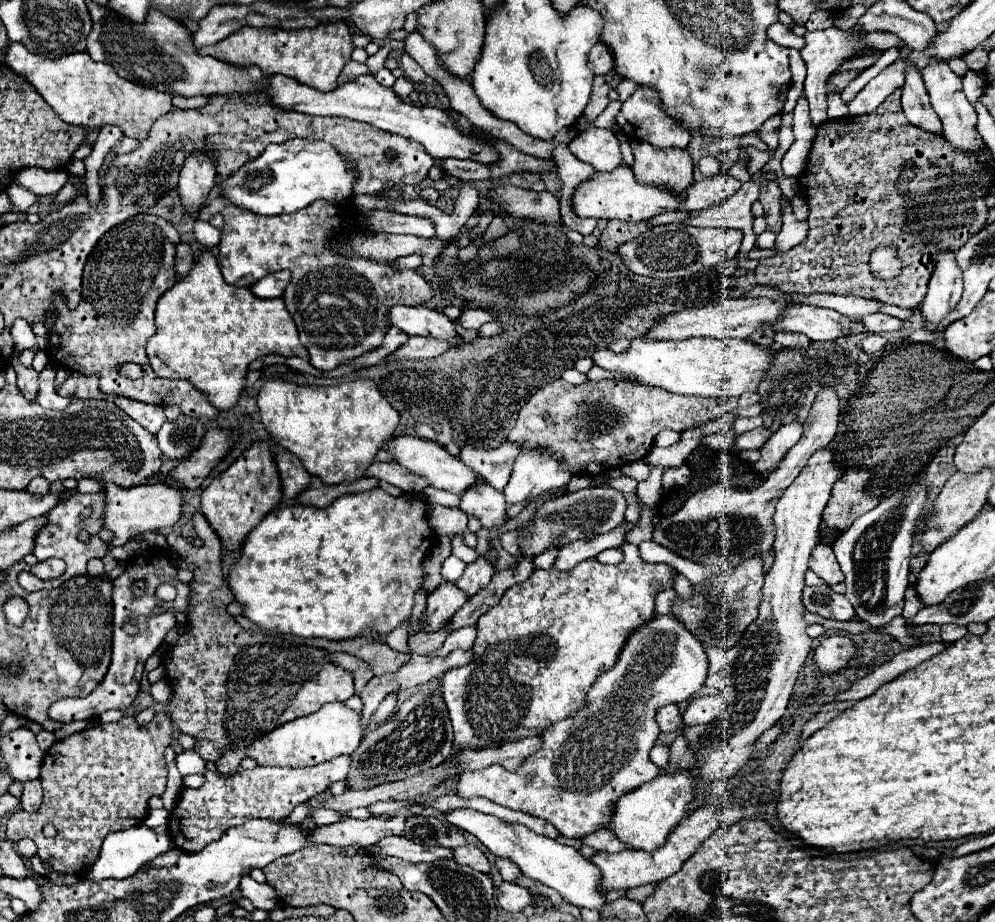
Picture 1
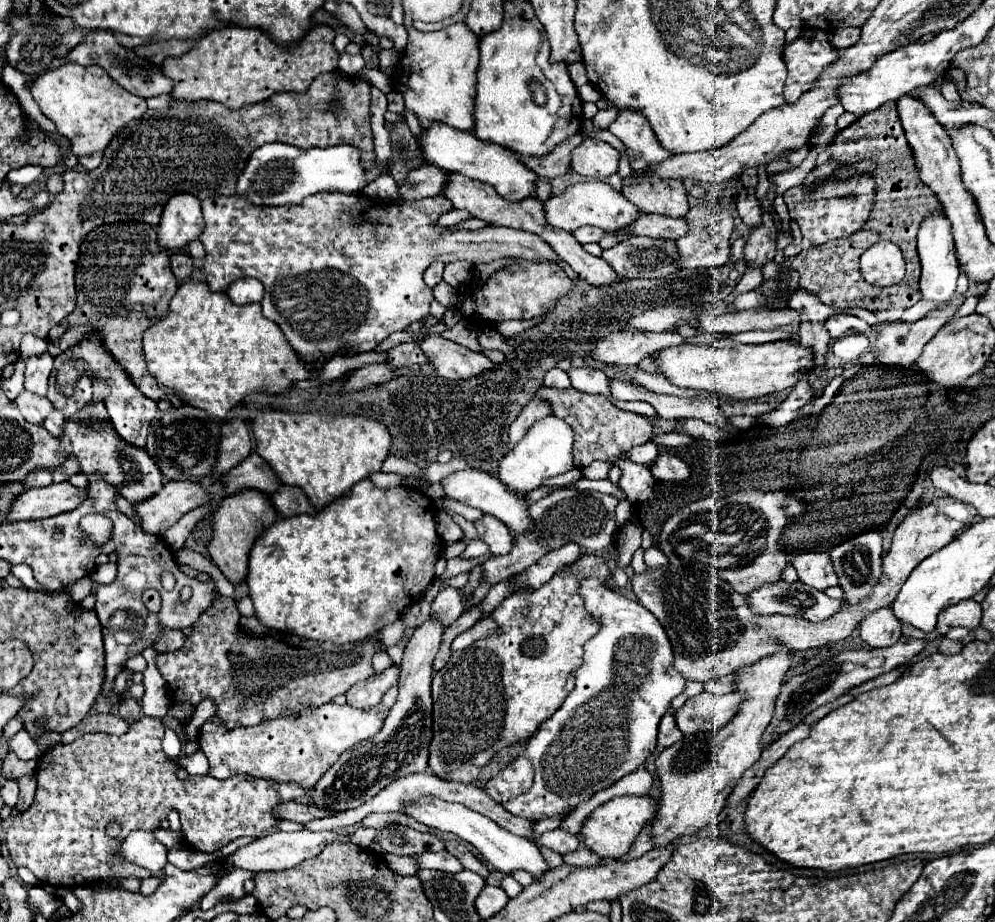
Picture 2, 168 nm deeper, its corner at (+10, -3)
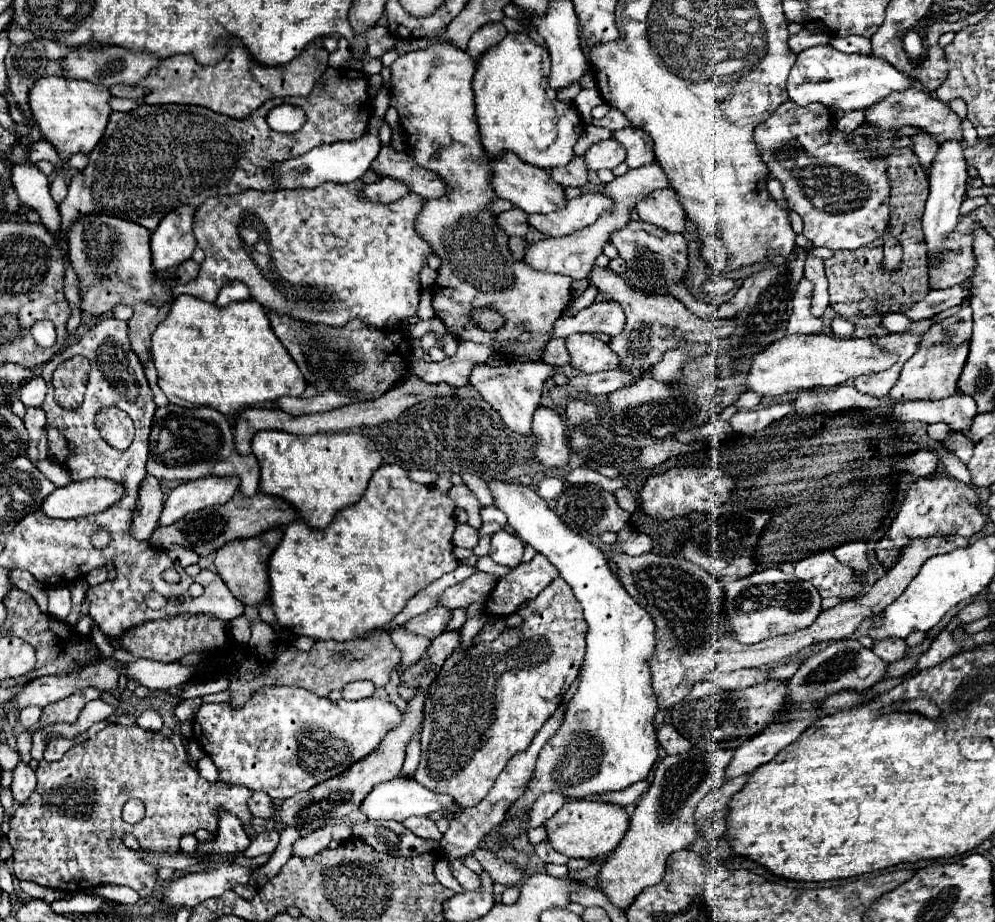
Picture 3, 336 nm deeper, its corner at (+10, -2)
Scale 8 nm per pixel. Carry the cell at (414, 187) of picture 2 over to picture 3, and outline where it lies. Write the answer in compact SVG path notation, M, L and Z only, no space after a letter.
M381 178L379 182L371 182L371 184L365 184L363 190L361 190L363 198L369 198L373 202L383 202L383 204L389 204L393 200L399 200L401 196L409 194L407 186L401 184L399 180L393 180L393 178Z

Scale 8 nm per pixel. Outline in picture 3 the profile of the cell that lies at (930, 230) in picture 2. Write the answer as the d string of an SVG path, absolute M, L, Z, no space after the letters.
M949 138L939 144L939 150L933 158L933 166L929 170L929 186L931 192L923 214L923 234L929 250L935 250L947 240L947 234L951 234L953 228L959 224L959 206L967 192L967 162L963 146L957 138Z

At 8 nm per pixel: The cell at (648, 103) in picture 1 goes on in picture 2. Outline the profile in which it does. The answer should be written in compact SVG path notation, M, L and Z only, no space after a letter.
M621 109L619 117L609 125L609 131L627 147L633 171L645 171L647 167L673 157L673 153L665 151L659 139L655 139L657 135L653 135L649 121L633 109Z

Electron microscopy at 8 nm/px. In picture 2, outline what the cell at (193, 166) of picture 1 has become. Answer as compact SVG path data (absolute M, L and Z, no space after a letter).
M173 195L165 205L161 225L157 229L161 245L171 251L195 241L205 227L201 219L201 201L195 195Z

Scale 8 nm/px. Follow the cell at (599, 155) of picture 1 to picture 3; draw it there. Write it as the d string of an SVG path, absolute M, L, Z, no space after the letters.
M609 138L609 140L601 140L593 144L583 158L591 172L597 172L603 168L613 170L625 160L625 148L615 138Z

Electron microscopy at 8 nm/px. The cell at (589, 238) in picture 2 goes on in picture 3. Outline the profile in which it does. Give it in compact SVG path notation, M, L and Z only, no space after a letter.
M631 220L625 228L611 236L613 246L627 264L627 282L633 290L643 294L669 294L669 284L683 284L687 276L687 240L683 234L665 232L649 222Z

